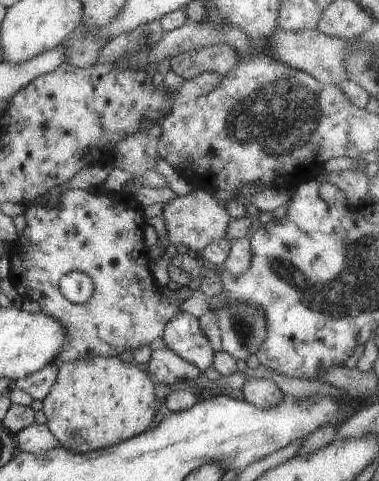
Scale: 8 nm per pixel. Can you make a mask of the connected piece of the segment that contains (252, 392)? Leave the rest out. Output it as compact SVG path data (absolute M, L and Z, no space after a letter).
M246 377L241 388L245 402L252 404L255 408L269 410L277 406L282 400L282 390L278 389L274 380L255 380Z

